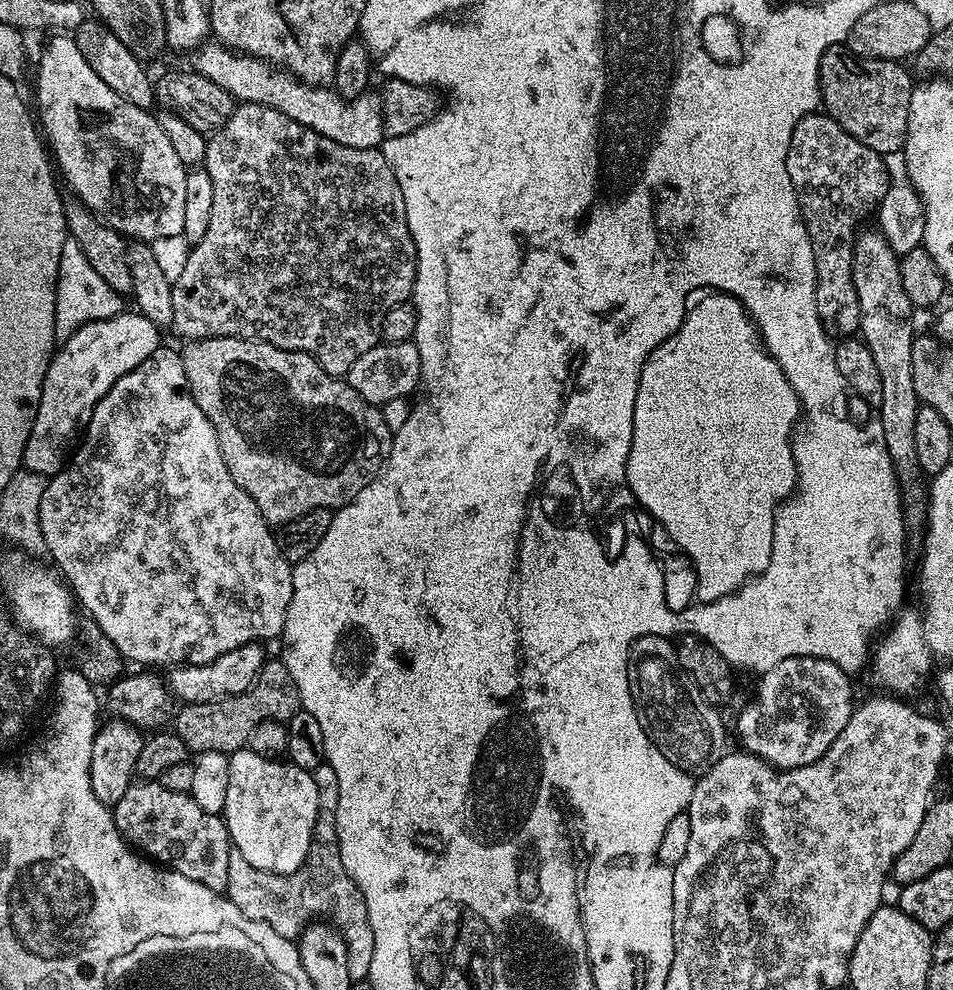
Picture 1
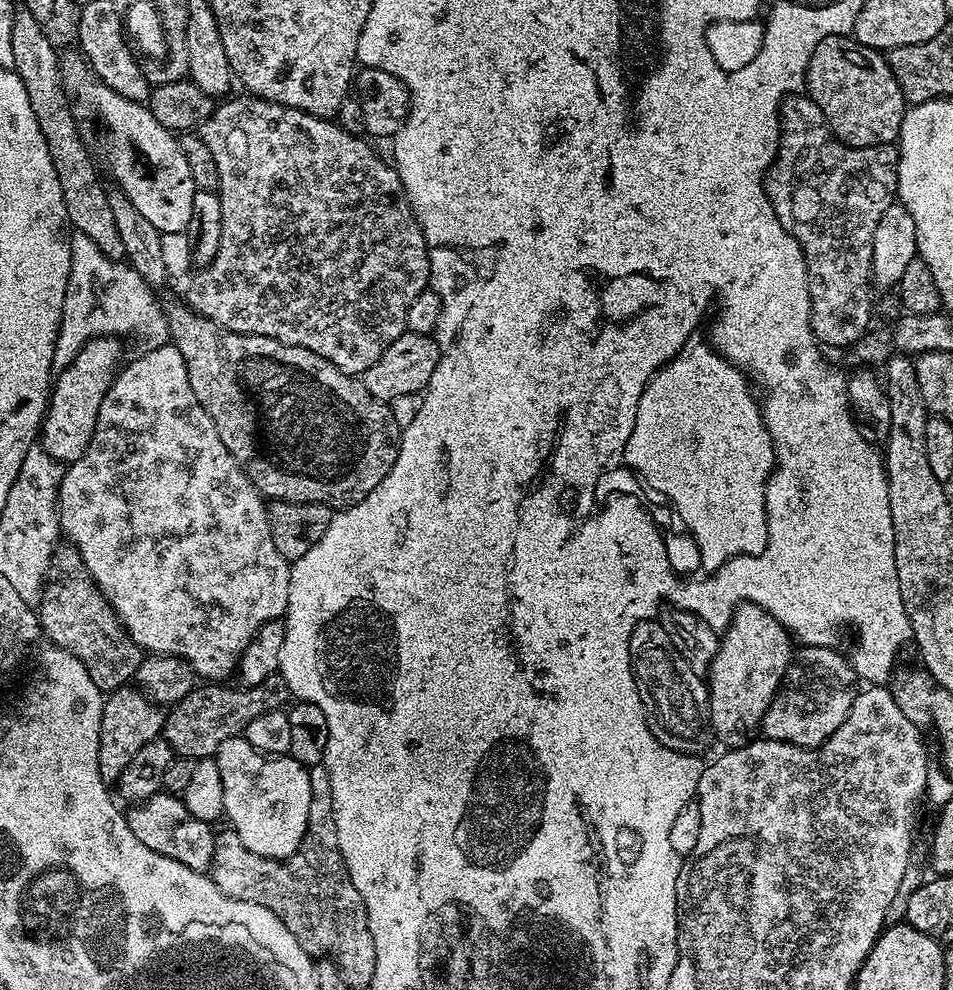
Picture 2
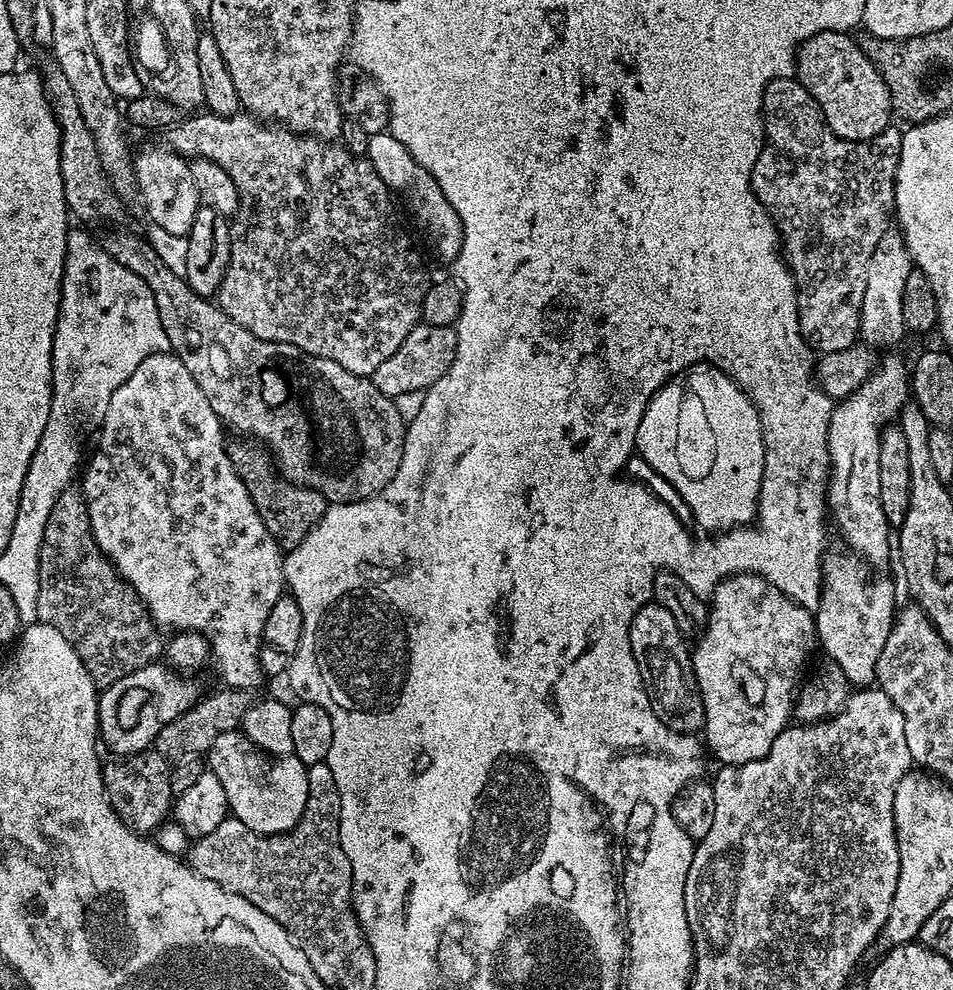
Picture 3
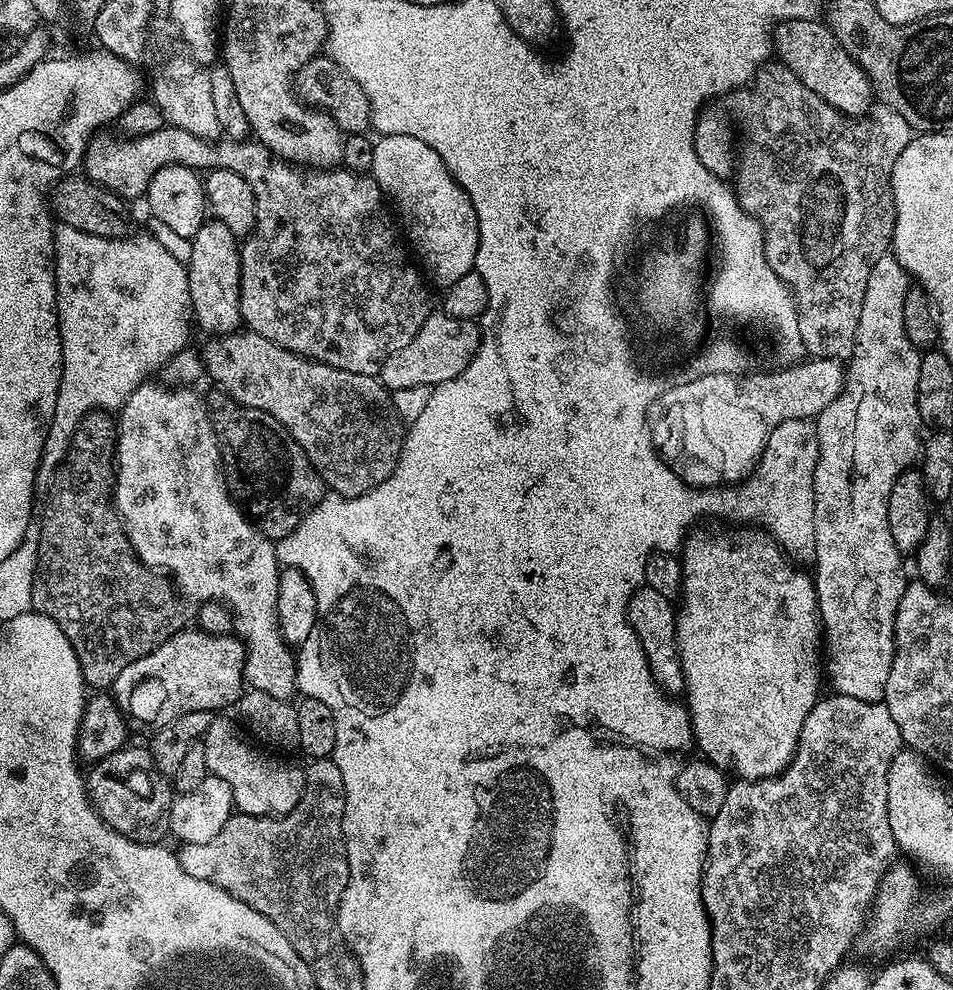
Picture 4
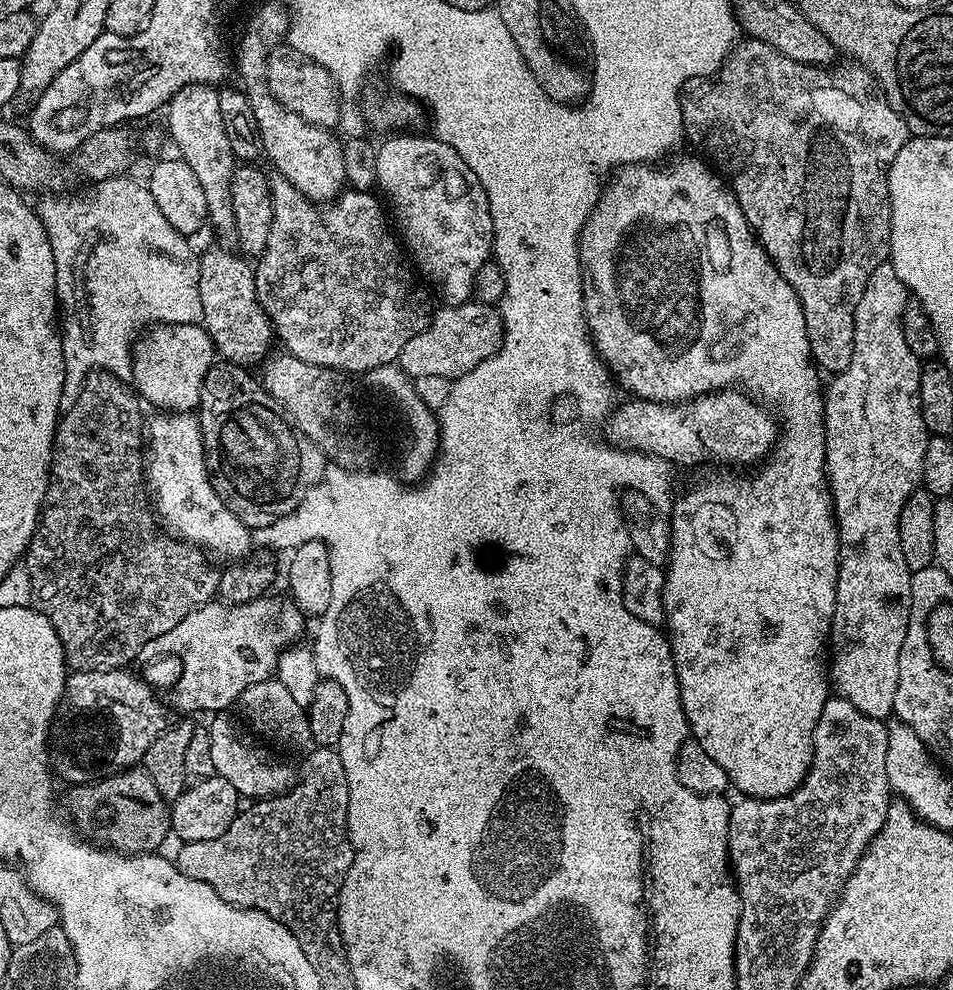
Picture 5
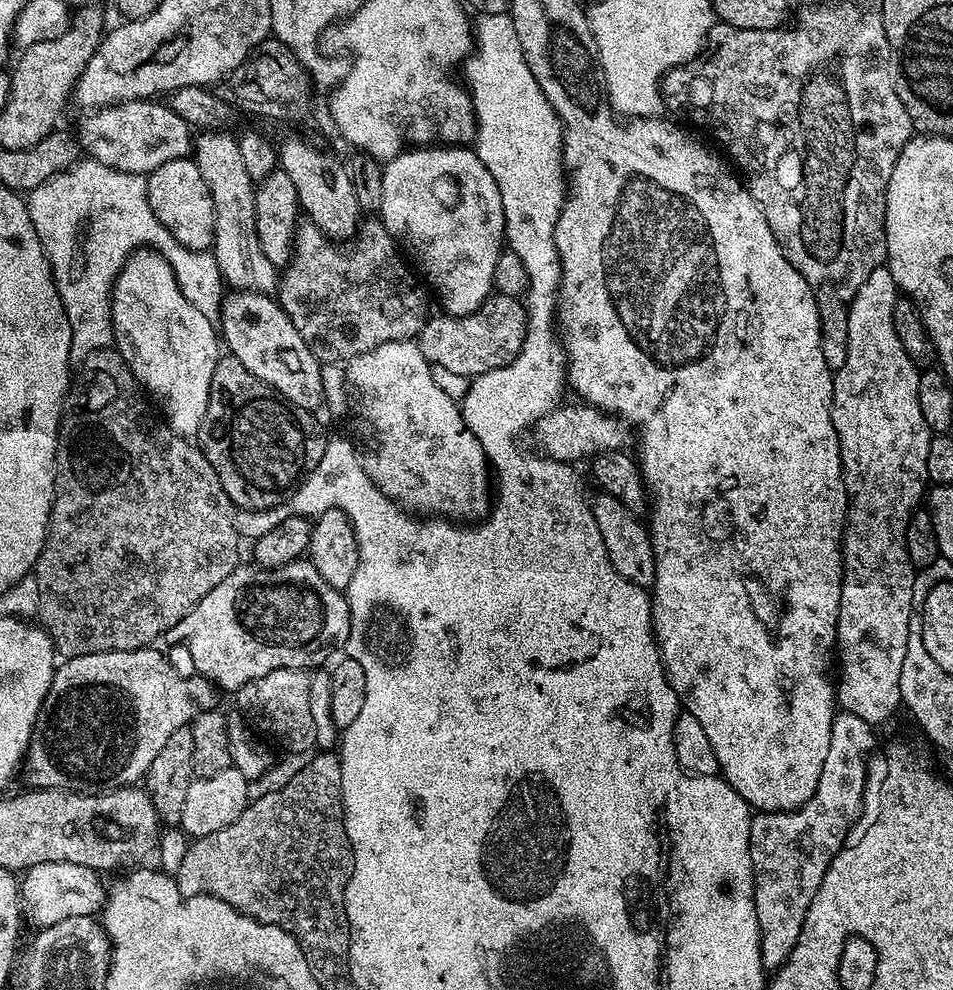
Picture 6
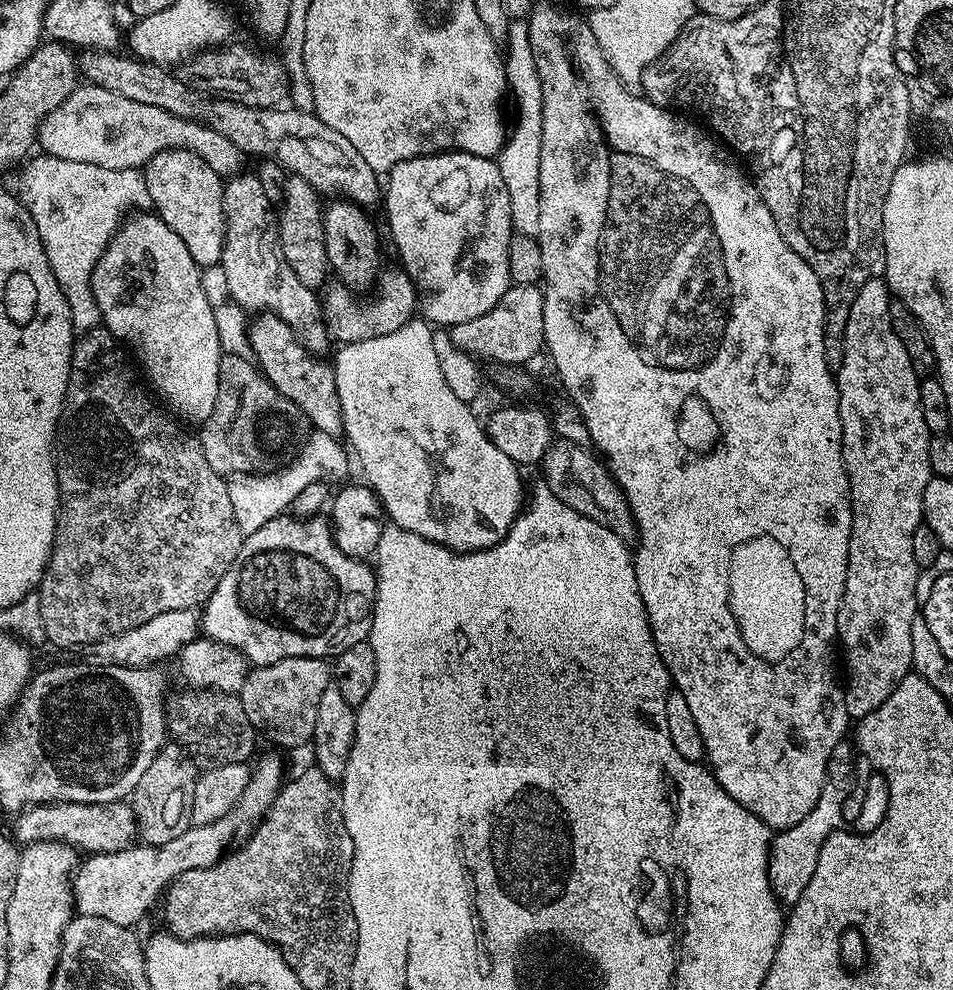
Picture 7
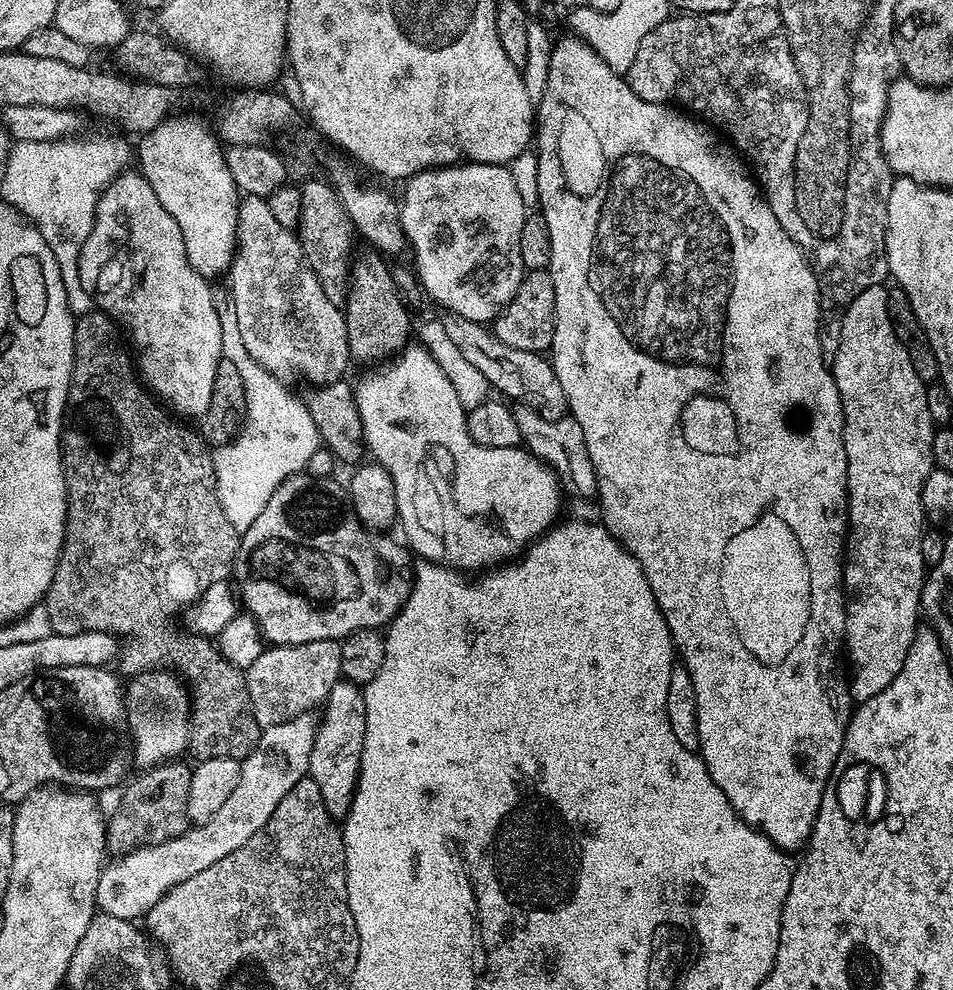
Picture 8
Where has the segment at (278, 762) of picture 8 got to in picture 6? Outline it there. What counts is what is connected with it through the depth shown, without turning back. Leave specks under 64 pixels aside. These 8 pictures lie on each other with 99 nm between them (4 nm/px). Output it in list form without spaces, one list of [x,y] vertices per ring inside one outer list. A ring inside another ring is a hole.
[[[42,862],[23,873],[18,884],[18,896],[22,908],[28,911],[37,929],[49,928],[66,918],[75,916],[95,917],[103,909],[106,884],[93,868],[70,862]],[[24,876],[24,880],[23,880]]]

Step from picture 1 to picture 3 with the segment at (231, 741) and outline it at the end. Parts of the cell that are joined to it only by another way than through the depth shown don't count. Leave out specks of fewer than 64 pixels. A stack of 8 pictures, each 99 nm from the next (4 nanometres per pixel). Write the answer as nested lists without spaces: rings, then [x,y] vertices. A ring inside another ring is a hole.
[[[224,686],[221,689],[221,692],[212,692],[209,696],[208,693],[201,695],[196,704],[186,710],[186,714],[178,714],[174,722],[166,722],[156,736],[155,751],[163,754],[169,762],[189,754],[204,756],[210,746],[214,746],[214,738],[218,738],[218,734],[237,731],[246,710],[250,710],[254,702],[253,693],[246,688]]]

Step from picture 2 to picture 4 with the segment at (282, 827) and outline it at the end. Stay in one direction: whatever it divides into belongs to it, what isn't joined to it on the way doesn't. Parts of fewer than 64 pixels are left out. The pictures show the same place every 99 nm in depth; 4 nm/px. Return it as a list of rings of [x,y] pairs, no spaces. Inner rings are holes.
[[[228,714],[217,715],[206,730],[202,743],[209,773],[230,785],[237,813],[245,816],[285,816],[294,810],[294,806],[298,806],[302,798],[304,768],[288,760],[275,760],[267,756],[272,754],[261,750],[255,743],[247,744],[241,725],[233,717],[232,720]]]

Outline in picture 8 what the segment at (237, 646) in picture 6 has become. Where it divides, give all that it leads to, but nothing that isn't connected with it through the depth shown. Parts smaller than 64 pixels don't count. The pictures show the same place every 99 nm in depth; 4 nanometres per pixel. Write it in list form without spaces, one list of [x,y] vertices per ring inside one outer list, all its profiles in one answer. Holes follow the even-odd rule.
[[[297,474],[295,476],[286,476],[274,490],[274,494],[270,494],[270,502],[266,502],[266,507],[262,509],[262,514],[258,514],[258,518],[254,518],[254,522],[250,522],[250,526],[246,529],[240,537],[240,545],[238,546],[238,550],[236,551],[236,562],[234,565],[234,584],[238,589],[239,599],[242,601],[243,607],[244,604],[246,607],[247,615],[253,616],[256,620],[256,625],[260,628],[260,632],[264,635],[265,641],[269,645],[275,646],[278,644],[301,644],[302,642],[322,642],[323,640],[334,640],[334,641],[342,641],[350,634],[354,634],[354,630],[362,630],[363,628],[378,628],[383,629],[385,625],[395,618],[397,612],[400,611],[400,607],[404,605],[408,601],[408,595],[412,592],[412,581],[414,579],[414,556],[411,551],[399,539],[395,540],[394,537],[388,536],[392,534],[385,534],[380,530],[373,530],[370,528],[364,527],[363,524],[360,523],[359,520],[356,519],[355,515],[351,511],[346,510],[346,500],[343,495],[339,496],[338,493],[335,492],[336,484],[335,479],[327,478],[327,479],[311,479],[307,475]]]

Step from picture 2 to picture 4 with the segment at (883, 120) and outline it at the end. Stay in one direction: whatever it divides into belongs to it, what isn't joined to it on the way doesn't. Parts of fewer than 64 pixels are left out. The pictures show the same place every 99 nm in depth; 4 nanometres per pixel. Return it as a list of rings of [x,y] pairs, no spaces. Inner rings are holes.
[[[819,19],[784,20],[772,33],[772,46],[779,63],[788,67],[818,98],[849,118],[863,118],[874,107],[874,93],[862,66],[834,38],[831,28]]]

